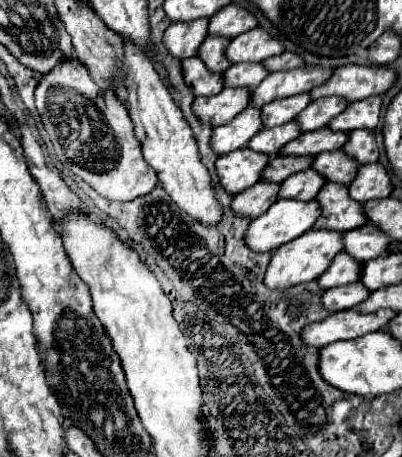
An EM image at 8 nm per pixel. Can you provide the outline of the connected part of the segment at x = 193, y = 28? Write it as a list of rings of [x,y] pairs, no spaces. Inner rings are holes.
[[[197,19],[193,23],[171,23],[161,41],[173,57],[193,57],[201,41],[207,37],[207,23],[209,19]]]

